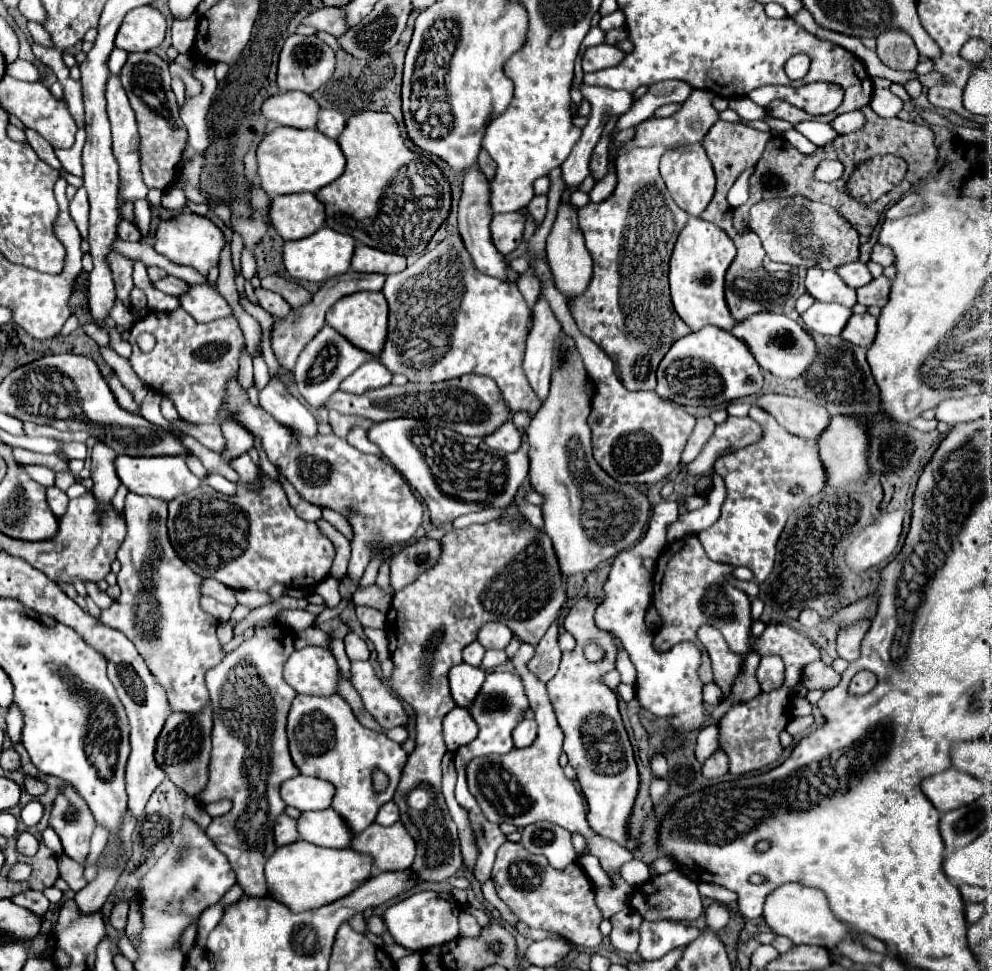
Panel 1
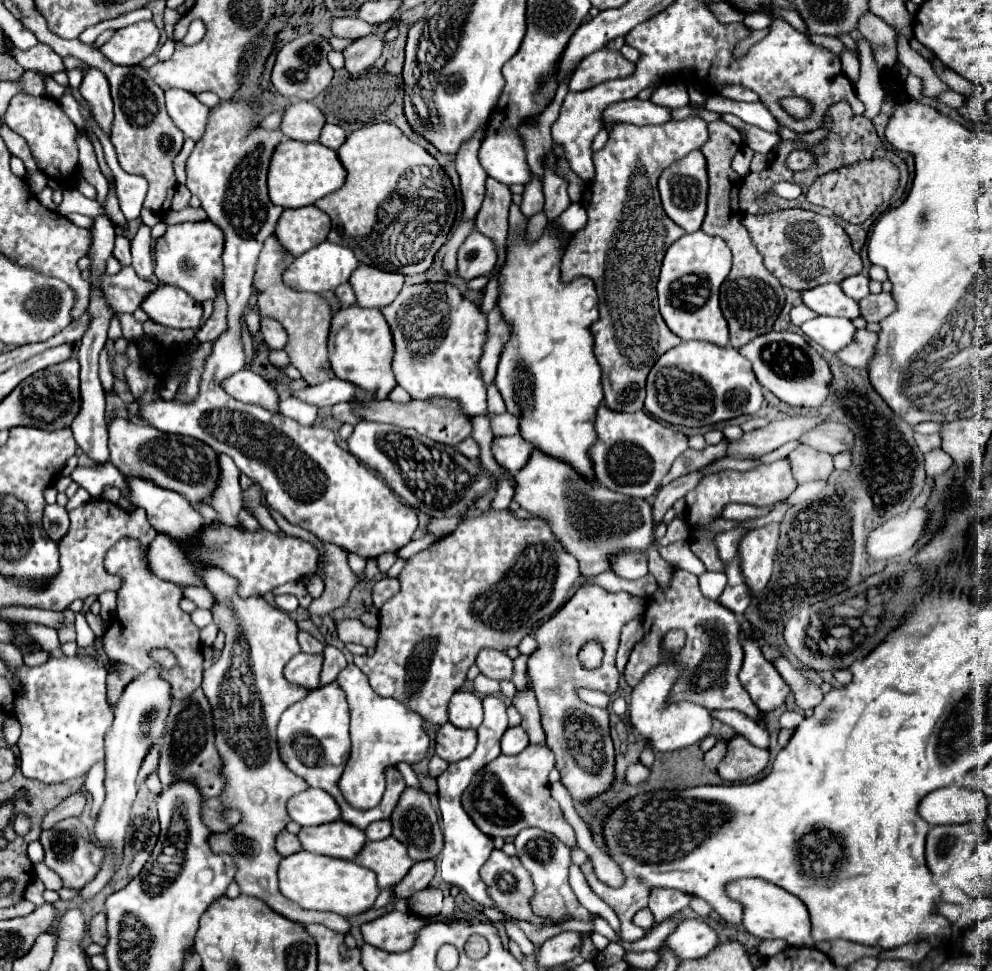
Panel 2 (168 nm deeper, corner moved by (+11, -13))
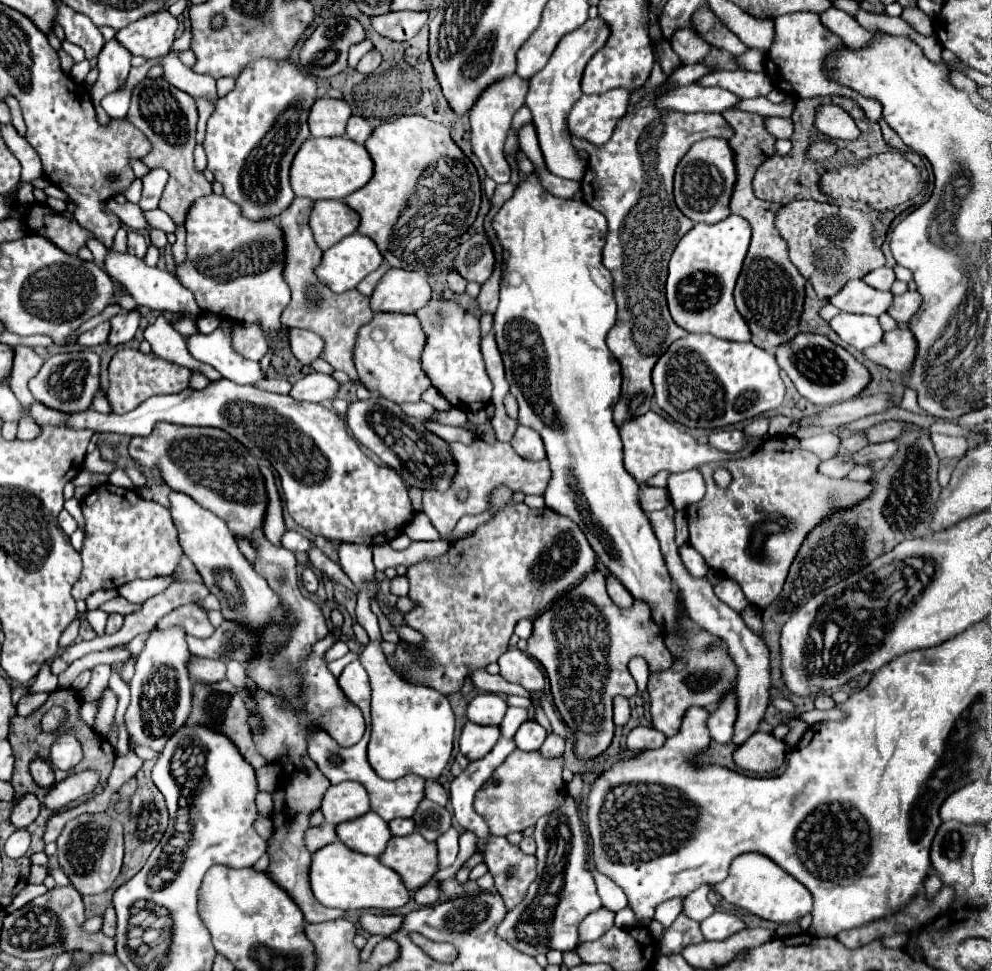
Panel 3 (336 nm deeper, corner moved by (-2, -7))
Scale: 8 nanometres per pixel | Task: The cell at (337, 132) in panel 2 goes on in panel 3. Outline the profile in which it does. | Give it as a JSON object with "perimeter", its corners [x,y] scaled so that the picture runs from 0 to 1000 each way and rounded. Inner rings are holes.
{"perimeter":[[[354,119],[352,126],[350,126],[350,140],[356,144],[356,146],[362,146],[362,148],[368,148],[368,144],[374,140],[376,136],[376,130],[372,130],[372,126],[364,119]]]}

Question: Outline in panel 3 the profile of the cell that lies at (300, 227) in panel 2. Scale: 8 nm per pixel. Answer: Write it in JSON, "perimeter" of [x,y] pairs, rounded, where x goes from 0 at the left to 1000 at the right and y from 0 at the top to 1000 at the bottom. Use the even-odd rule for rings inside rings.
{"perimeter":[[[320,206],[314,220],[314,237],[324,257],[334,255],[362,233],[362,220],[346,206]]]}

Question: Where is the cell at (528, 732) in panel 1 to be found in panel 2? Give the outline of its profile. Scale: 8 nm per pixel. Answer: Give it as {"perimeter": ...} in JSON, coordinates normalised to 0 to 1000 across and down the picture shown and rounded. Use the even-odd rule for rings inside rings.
{"perimeter":[[[524,748],[512,750],[506,758],[506,777],[524,777],[532,766],[532,756]]]}

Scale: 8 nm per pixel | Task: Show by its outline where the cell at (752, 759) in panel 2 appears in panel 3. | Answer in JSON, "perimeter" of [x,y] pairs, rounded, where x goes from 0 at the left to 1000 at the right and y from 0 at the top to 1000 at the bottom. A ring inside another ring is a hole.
{"perimeter":[[[763,754],[751,766],[747,766],[741,777],[741,787],[755,795],[779,795],[791,783],[791,764],[779,756]]]}

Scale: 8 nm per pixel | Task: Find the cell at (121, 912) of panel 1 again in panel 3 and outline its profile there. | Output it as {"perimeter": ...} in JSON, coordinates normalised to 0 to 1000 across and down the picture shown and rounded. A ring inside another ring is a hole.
{"perimeter":[[[110,933],[106,937],[106,945],[104,945],[104,956],[102,956],[108,964],[116,964],[116,935]]]}

